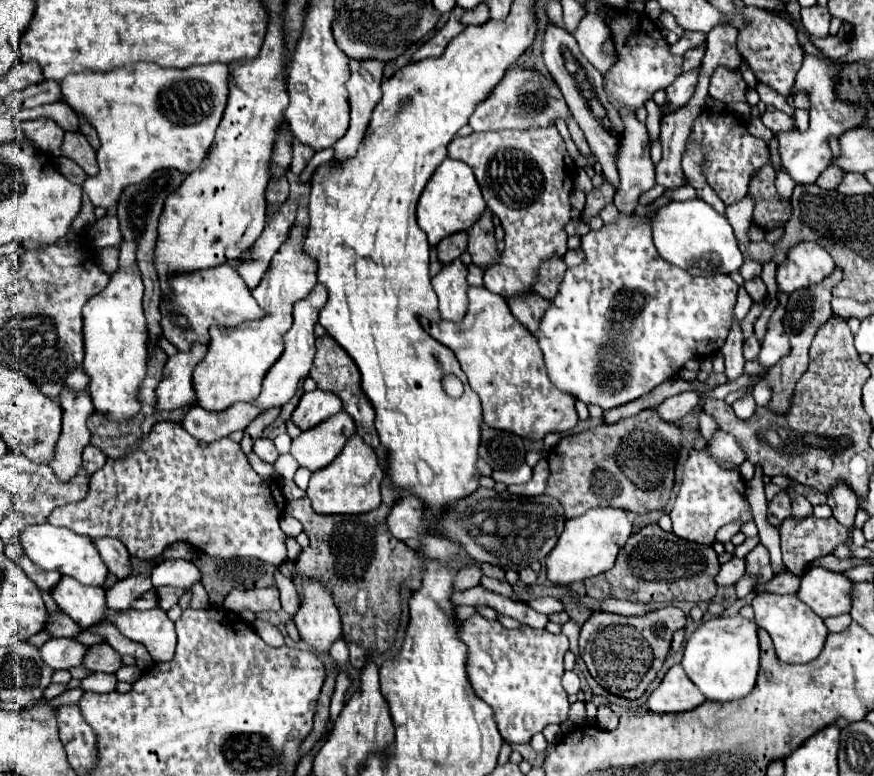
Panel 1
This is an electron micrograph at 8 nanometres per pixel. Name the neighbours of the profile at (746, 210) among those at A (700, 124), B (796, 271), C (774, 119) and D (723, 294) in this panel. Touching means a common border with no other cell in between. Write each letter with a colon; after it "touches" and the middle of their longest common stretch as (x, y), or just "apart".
A: touches (737, 201)
B: apart
C: apart
D: apart

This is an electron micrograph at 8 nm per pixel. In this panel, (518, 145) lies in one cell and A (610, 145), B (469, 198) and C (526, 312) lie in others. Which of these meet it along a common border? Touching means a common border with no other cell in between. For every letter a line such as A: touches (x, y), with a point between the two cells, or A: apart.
A: apart
B: touches (474, 178)
C: touches (520, 294)

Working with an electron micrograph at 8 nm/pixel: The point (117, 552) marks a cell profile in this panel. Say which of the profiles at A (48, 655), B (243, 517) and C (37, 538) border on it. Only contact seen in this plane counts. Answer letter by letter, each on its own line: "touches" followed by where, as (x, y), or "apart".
A: apart
B: touches (118, 540)
C: touches (100, 556)

